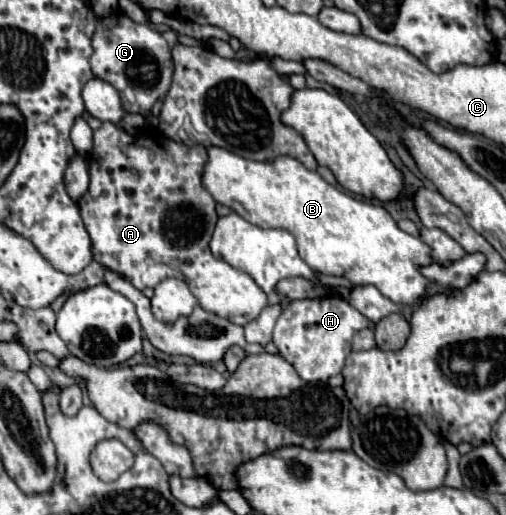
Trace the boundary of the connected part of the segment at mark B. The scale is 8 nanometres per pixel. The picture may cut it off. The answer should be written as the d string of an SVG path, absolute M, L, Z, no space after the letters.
M221 147L207 149L207 161L201 181L203 187L213 195L215 203L231 207L249 223L263 229L279 227L293 233L297 239L297 251L311 269L327 275L345 277L355 285L375 285L387 299L395 303L411 305L423 297L427 279L419 273L419 267L433 261L429 255L429 247L419 237L401 231L381 203L373 204L339 191L337 187L329 185L319 173L305 169L299 161L291 157L277 157L273 161L251 161Z

